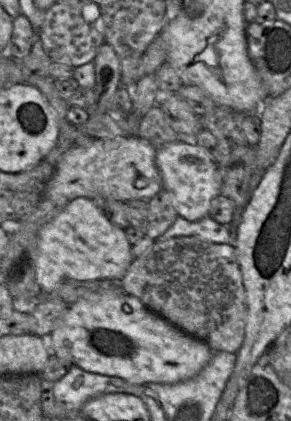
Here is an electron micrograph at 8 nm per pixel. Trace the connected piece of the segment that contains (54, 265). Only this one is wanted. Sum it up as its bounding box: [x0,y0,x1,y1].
[36,197,133,293]

